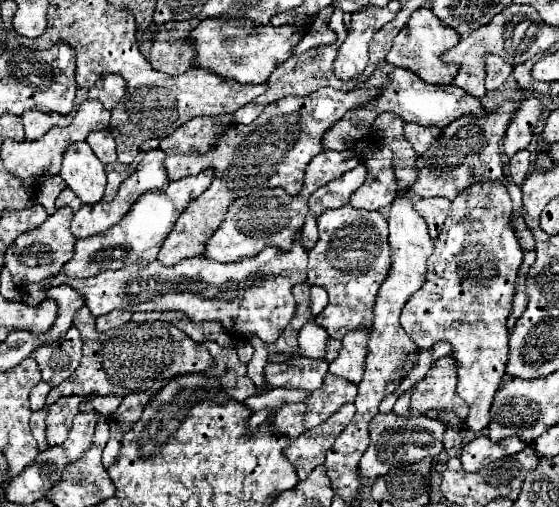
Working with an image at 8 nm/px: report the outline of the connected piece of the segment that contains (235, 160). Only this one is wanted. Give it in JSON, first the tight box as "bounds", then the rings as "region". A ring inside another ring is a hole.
{"bounds":[158,89,382,265],"region":[[[318,89],[306,97],[284,97],[264,107],[264,111],[258,115],[254,123],[230,125],[222,135],[216,137],[216,143],[206,153],[190,151],[180,155],[166,155],[164,165],[170,181],[188,175],[198,175],[206,169],[212,169],[214,177],[210,187],[192,203],[188,203],[184,213],[180,213],[172,233],[162,243],[158,261],[164,265],[174,265],[180,259],[202,255],[204,243],[220,227],[228,205],[238,197],[254,193],[258,187],[280,187],[288,191],[288,195],[296,197],[300,193],[300,187],[304,185],[306,165],[312,161],[314,155],[324,151],[324,133],[334,123],[338,123],[348,111],[366,107],[366,103],[376,99],[380,91],[382,89]]]}

